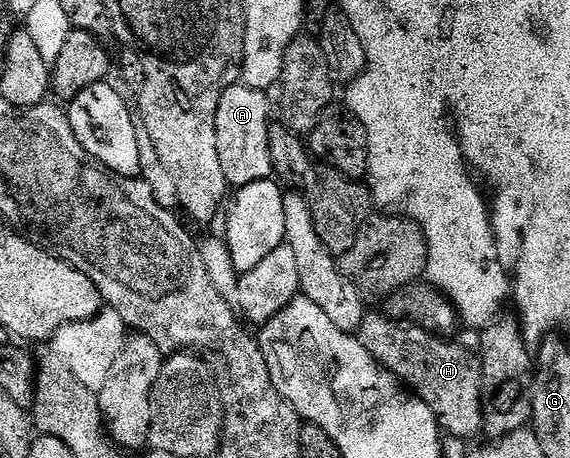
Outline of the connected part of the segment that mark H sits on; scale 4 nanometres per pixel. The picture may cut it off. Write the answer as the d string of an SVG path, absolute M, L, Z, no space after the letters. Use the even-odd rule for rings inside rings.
M368 313L362 318L356 332L358 338L368 349L371 357L378 362L383 371L390 372L403 388L409 389L436 417L439 428L447 436L470 441L474 434L482 431L482 385L480 382L480 363L458 344L458 341L442 339L438 335L429 335L419 327L408 327L405 323L394 323L381 313Z

